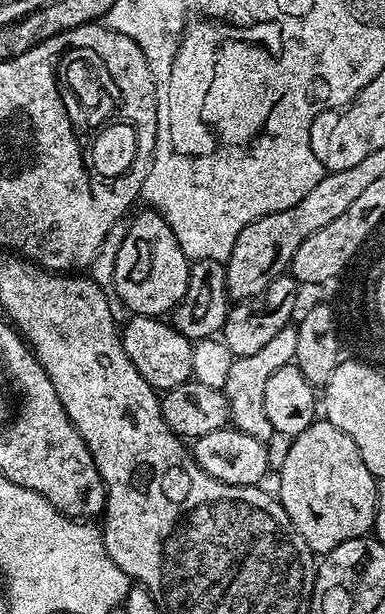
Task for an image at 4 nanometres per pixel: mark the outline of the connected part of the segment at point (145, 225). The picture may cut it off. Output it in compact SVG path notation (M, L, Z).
M144 209L132 216L126 237L115 257L114 292L133 315L165 317L187 293L191 260L183 253L175 233L162 215Z

